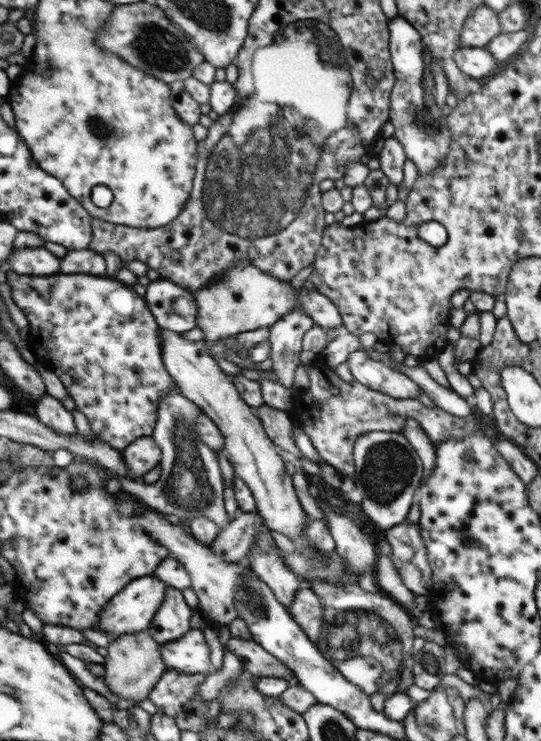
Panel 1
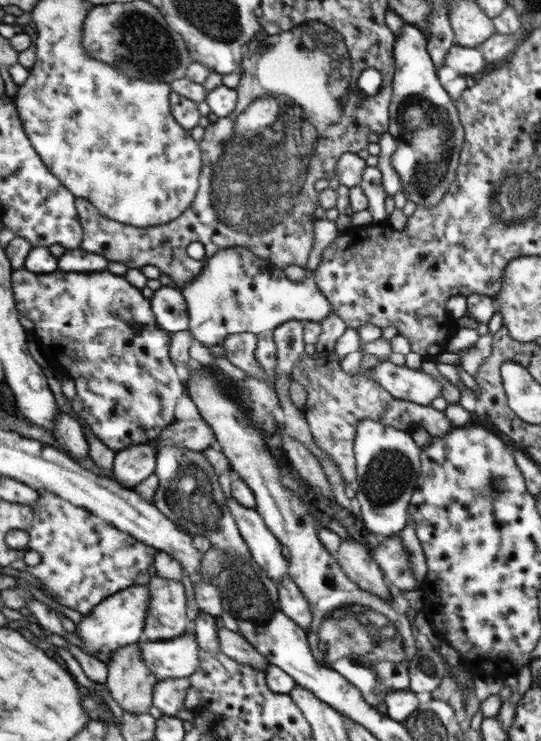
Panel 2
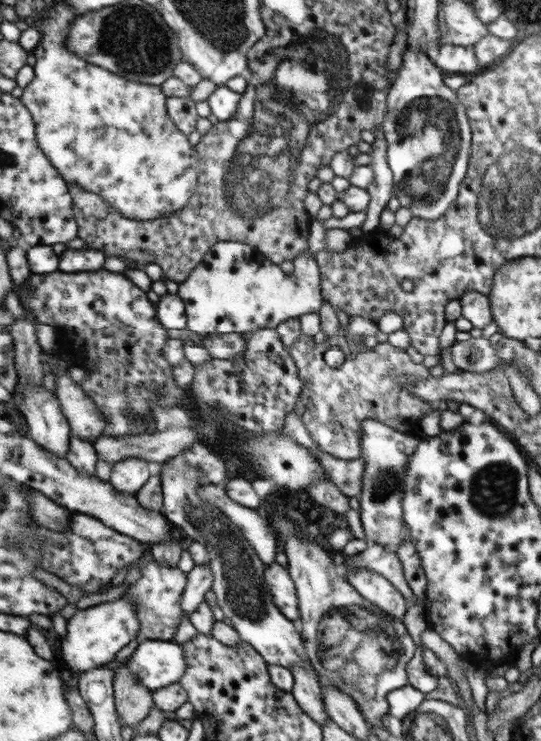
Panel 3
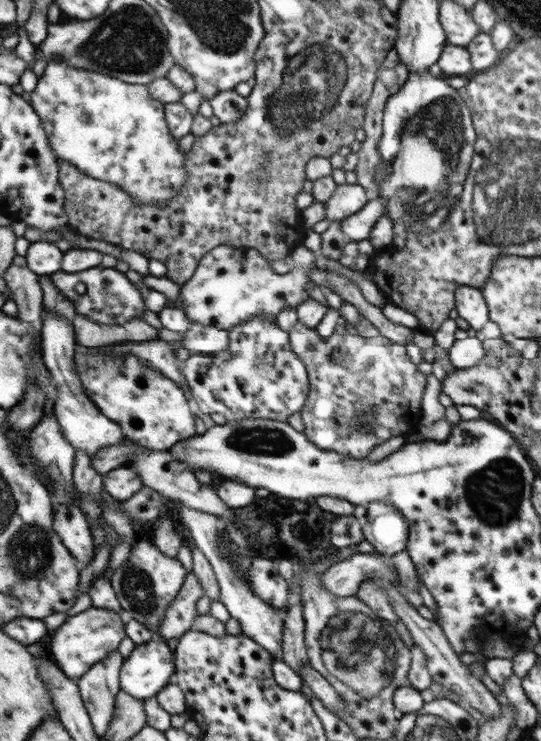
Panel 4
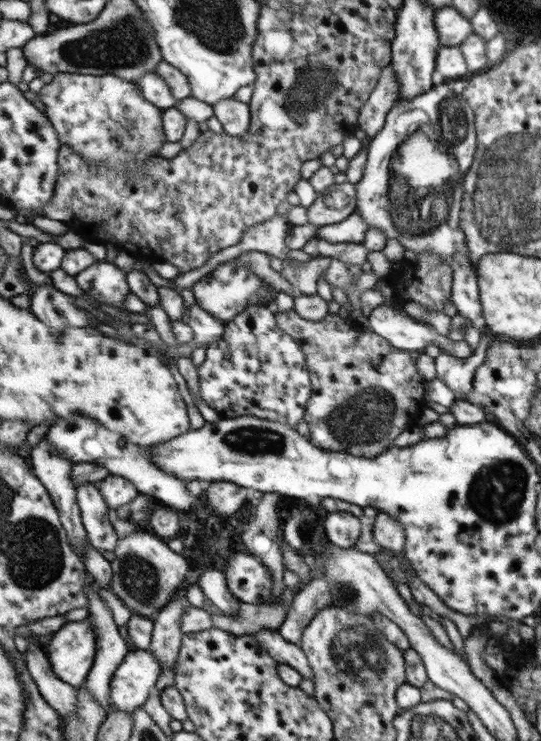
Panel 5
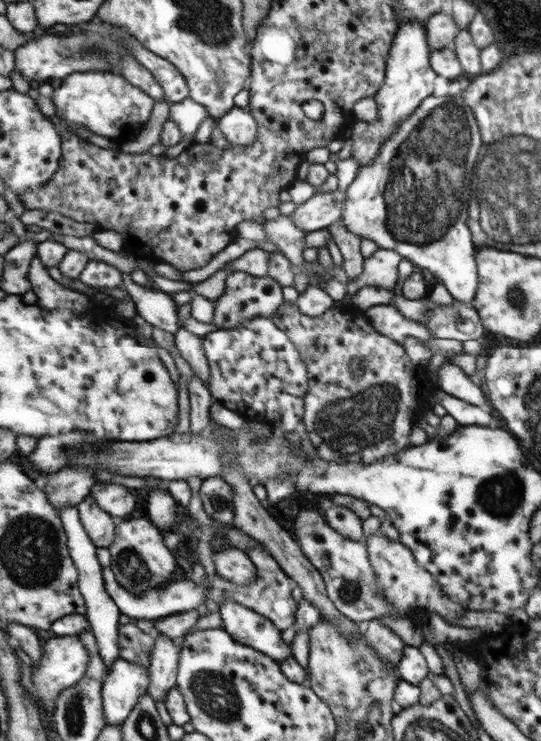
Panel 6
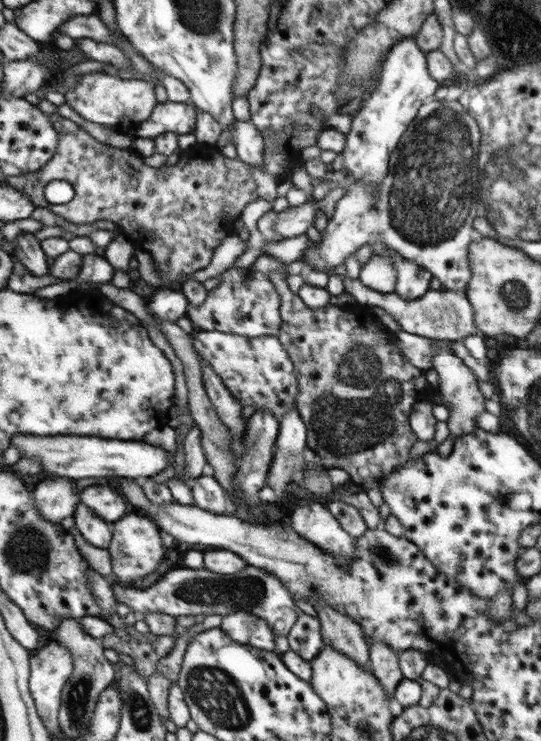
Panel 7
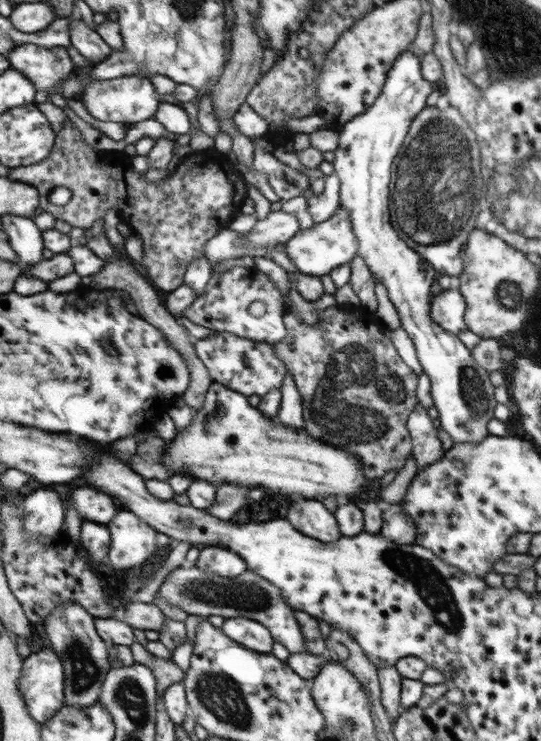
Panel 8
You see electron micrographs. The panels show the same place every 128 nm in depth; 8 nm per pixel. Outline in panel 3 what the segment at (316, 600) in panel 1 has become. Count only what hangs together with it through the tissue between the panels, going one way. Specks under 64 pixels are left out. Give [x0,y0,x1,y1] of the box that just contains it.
[264,562,302,623]

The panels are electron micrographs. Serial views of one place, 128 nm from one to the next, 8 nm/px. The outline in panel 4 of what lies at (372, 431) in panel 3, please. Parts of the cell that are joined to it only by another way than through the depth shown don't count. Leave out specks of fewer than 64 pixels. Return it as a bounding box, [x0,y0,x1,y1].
[361,501,409,556]

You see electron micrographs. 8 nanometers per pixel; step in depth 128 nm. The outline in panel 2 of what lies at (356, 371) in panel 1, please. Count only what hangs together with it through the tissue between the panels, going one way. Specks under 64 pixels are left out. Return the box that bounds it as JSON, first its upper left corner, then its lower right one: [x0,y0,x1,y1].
[370,361,444,406]

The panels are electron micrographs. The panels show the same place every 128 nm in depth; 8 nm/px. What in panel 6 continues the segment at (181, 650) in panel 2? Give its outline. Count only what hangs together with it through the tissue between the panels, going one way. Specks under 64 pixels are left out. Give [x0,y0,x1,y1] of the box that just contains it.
[103,658,151,725]

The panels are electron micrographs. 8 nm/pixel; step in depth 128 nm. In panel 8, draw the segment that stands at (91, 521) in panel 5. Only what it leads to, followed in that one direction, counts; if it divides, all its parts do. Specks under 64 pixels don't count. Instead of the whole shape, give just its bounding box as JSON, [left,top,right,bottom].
[81,520,113,565]

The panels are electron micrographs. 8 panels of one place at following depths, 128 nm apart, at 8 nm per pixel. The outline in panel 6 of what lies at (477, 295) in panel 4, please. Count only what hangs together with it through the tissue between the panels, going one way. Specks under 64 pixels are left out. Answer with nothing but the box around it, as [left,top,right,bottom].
[341,94,481,304]

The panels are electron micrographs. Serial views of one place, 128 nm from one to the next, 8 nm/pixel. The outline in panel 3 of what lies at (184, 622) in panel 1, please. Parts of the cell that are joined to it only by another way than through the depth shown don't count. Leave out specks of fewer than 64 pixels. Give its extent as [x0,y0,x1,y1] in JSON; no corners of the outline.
[123,560,186,641]

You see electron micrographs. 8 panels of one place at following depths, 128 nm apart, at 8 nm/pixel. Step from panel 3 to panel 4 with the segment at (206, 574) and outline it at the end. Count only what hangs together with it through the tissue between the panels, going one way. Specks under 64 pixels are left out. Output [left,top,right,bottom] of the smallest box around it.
[159,572,204,644]

